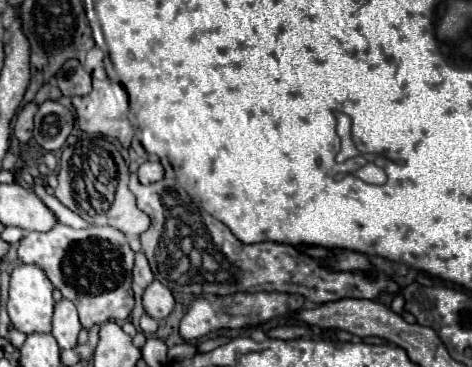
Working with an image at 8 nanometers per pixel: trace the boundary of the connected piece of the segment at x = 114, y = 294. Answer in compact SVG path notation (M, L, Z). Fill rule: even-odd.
M58 223L50 233L26 233L18 245L18 257L26 265L40 267L46 277L52 281L60 293L72 301L80 313L82 327L90 329L94 323L106 321L126 321L130 311L134 309L134 291L132 291L132 267L134 267L134 251L130 249L126 237L118 233L114 227L90 227L90 229L72 229L68 225Z

